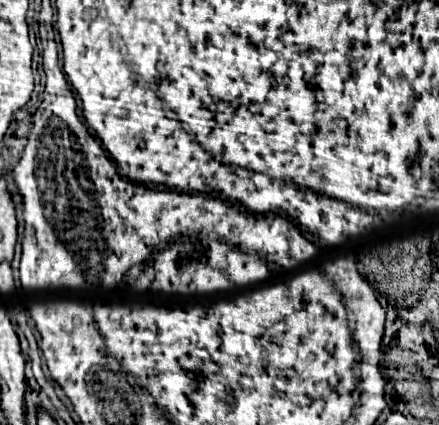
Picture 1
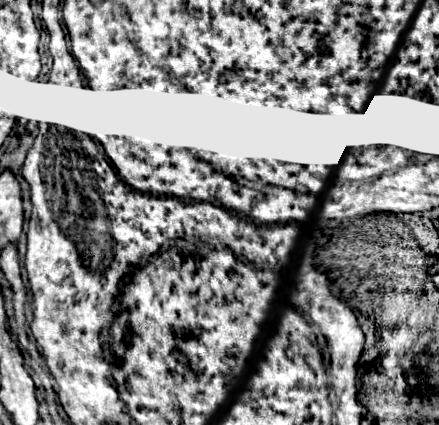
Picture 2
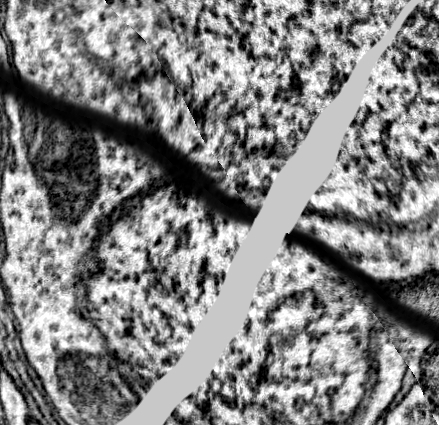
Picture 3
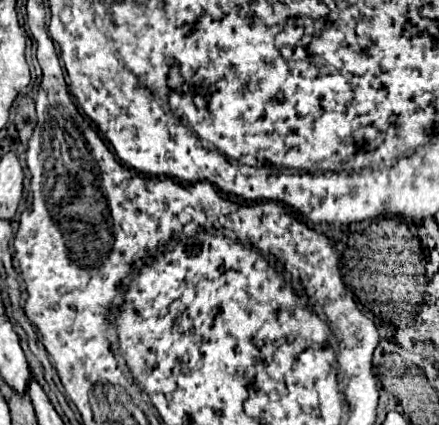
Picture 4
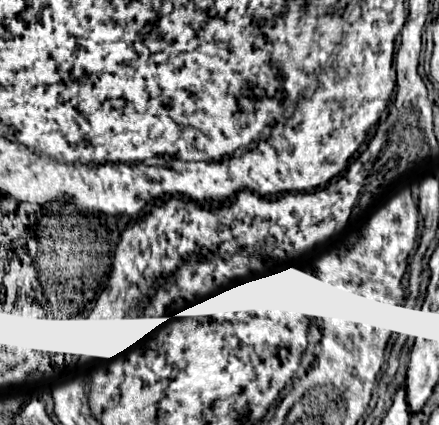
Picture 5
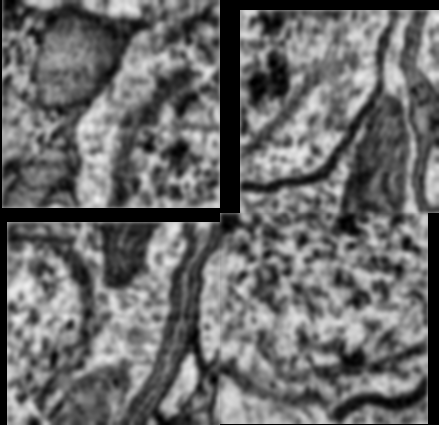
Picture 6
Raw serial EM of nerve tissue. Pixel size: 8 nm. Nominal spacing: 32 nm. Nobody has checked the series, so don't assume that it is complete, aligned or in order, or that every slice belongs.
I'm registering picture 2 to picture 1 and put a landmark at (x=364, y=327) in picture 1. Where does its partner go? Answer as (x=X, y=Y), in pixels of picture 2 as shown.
(x=343, y=356)

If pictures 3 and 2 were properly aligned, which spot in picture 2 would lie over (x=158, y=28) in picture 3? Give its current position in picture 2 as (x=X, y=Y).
(x=175, y=16)

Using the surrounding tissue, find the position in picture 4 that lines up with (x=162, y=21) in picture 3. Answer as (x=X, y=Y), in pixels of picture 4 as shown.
(x=167, y=22)

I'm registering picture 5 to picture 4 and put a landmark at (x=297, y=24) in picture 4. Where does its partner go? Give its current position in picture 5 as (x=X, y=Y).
(x=146, y=33)

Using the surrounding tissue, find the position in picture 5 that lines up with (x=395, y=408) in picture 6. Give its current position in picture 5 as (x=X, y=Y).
(x=206, y=212)

